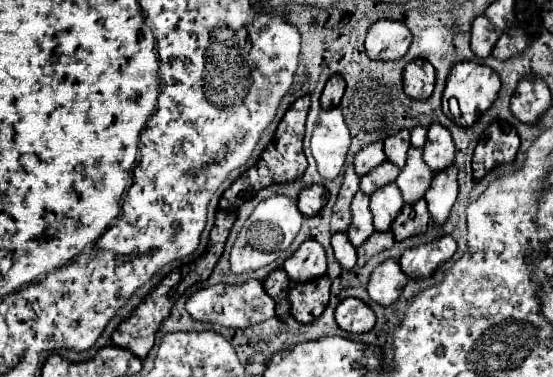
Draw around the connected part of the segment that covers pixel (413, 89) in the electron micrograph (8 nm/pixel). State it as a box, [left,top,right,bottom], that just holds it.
[404,60,436,100]

